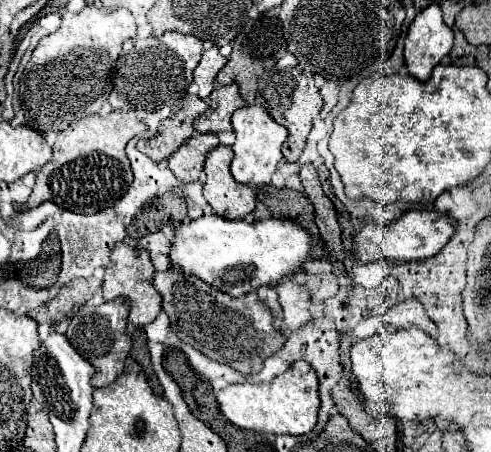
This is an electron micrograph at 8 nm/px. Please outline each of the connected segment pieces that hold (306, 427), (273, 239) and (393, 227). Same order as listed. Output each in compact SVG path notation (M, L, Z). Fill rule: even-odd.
M292 362L290 368L272 382L262 384L230 384L216 394L222 414L242 430L270 432L270 434L308 434L316 426L318 416L318 378L308 362Z
M212 214L184 222L174 234L176 238L172 242L170 262L180 266L184 274L194 274L234 298L256 292L260 286L272 286L284 278L292 278L296 272L302 272L310 260L318 258L314 254L318 248L320 256L328 258L328 244L288 218L246 222L242 218L228 220Z
M408 210L388 226L380 226L372 218L366 218L364 226L354 234L352 244L354 244L354 256L362 264L374 260L414 262L438 254L442 246L452 238L452 234L454 234L454 224L448 216L430 210Z

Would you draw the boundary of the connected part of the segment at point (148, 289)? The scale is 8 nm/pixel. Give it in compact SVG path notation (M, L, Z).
M118 242L110 254L110 264L106 266L104 274L104 300L114 300L118 296L126 296L130 300L130 316L128 322L136 326L144 326L152 322L158 316L158 310L162 306L162 298L152 286L152 274L154 266L150 262L150 256L144 248L132 248L124 242Z

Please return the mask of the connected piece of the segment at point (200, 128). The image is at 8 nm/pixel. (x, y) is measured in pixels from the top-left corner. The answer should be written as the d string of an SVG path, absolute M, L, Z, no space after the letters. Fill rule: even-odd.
M230 84L230 86L212 90L212 94L208 96L208 104L210 108L204 114L200 114L200 118L196 118L194 122L194 128L200 134L206 134L206 132L218 134L218 132L232 130L230 116L234 114L234 110L242 108L246 102L240 98L238 86Z

